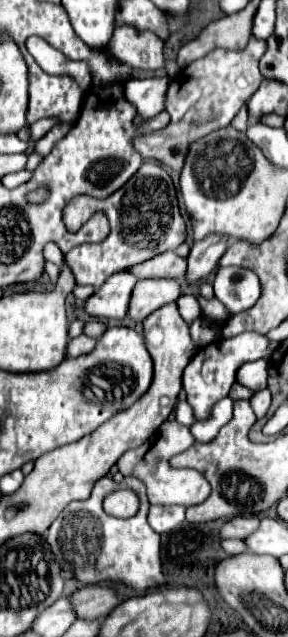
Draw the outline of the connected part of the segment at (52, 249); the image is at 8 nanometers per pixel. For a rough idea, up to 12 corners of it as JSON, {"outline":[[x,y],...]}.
{"outline":[[47,243],[43,253],[47,261],[63,267],[63,253],[55,243]]}

